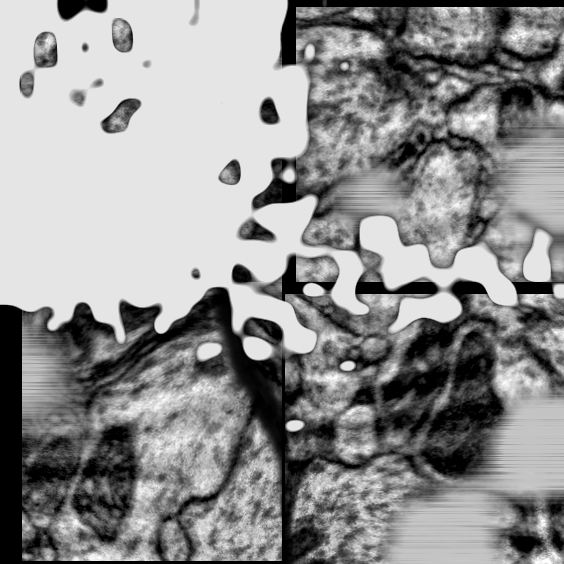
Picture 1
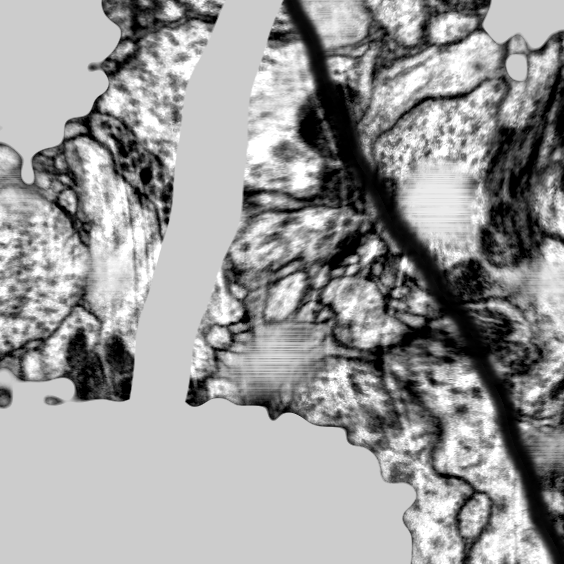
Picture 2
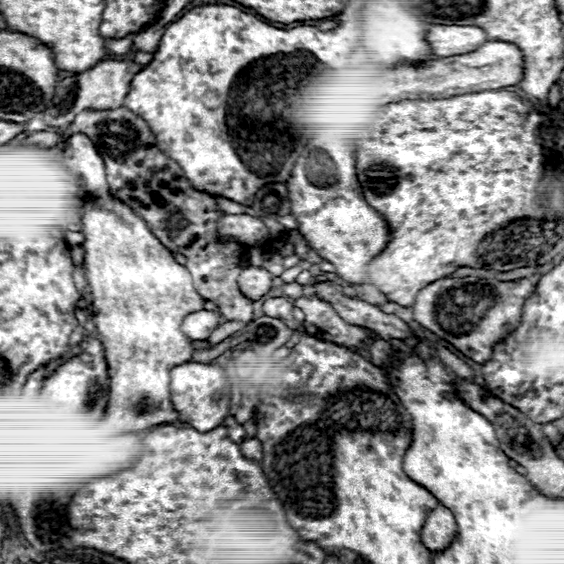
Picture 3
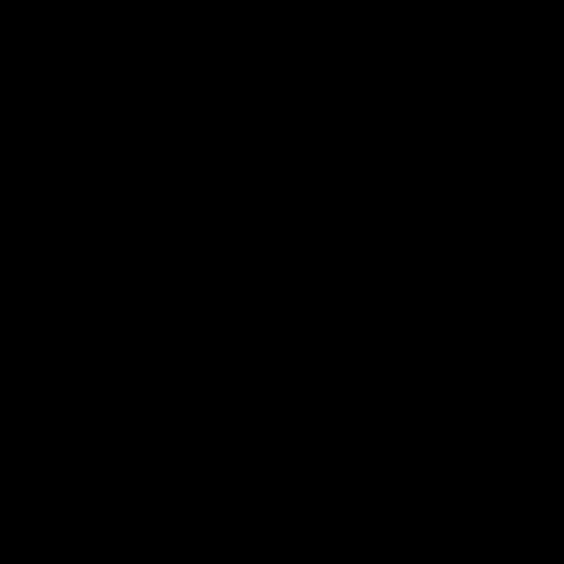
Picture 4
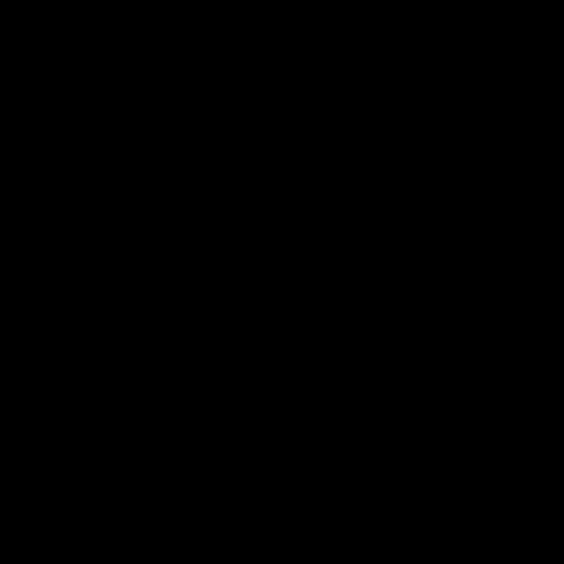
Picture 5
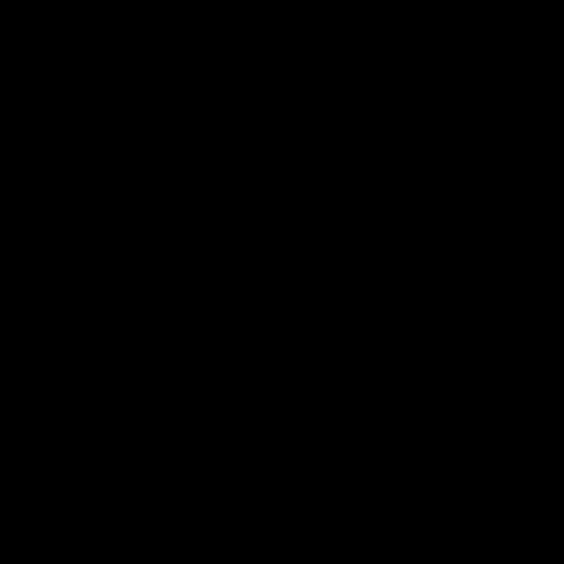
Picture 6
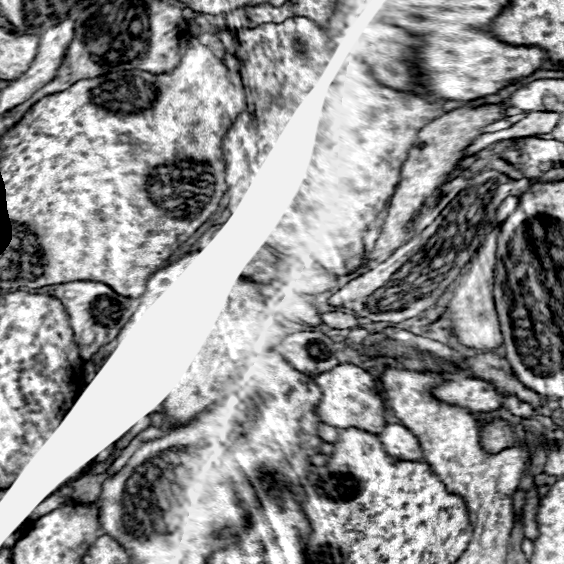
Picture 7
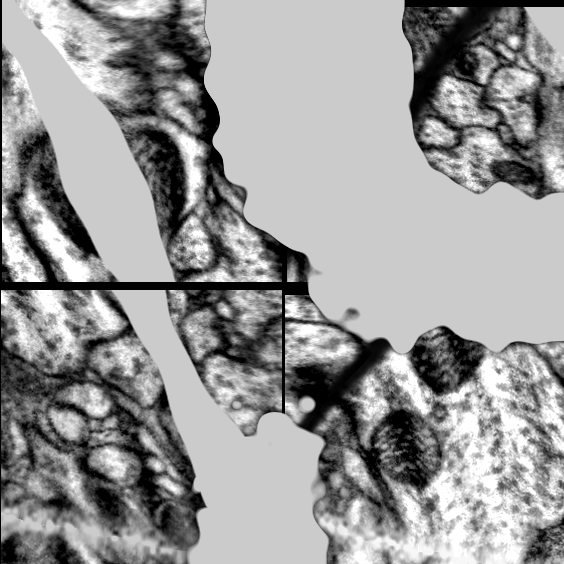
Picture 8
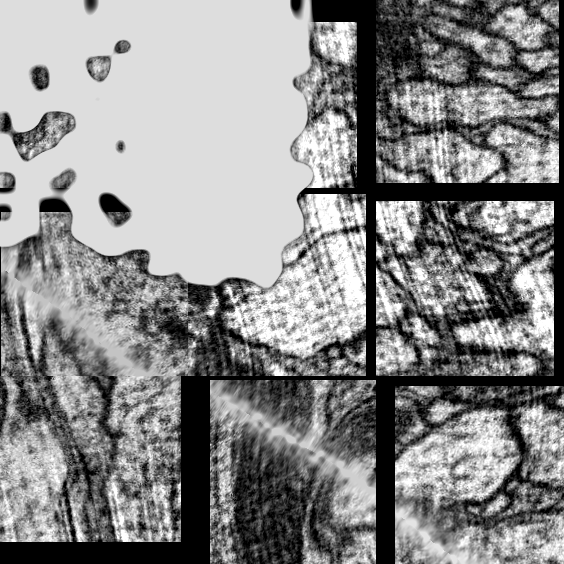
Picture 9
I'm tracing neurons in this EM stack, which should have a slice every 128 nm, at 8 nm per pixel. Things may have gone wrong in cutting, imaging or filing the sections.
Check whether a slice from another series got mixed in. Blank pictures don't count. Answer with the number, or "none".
9

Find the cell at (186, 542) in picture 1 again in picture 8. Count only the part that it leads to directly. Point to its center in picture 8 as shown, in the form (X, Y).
(191, 248)

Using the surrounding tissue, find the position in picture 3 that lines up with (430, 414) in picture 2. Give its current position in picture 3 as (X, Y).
(392, 408)

